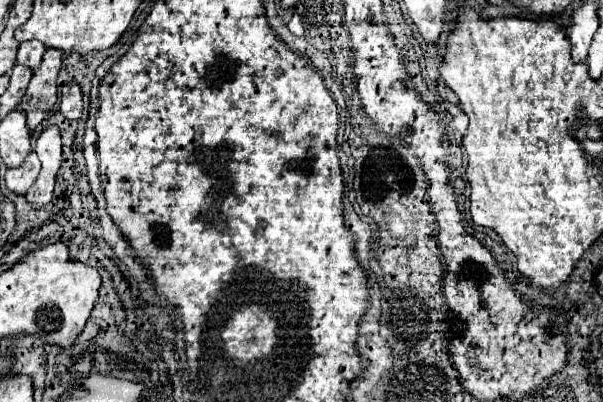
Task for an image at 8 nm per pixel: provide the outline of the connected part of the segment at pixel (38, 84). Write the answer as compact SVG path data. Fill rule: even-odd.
M46 49L42 63L34 71L26 95L18 105L18 109L26 111L30 129L36 129L56 103L56 77L62 65L62 55L64 53L60 49Z

